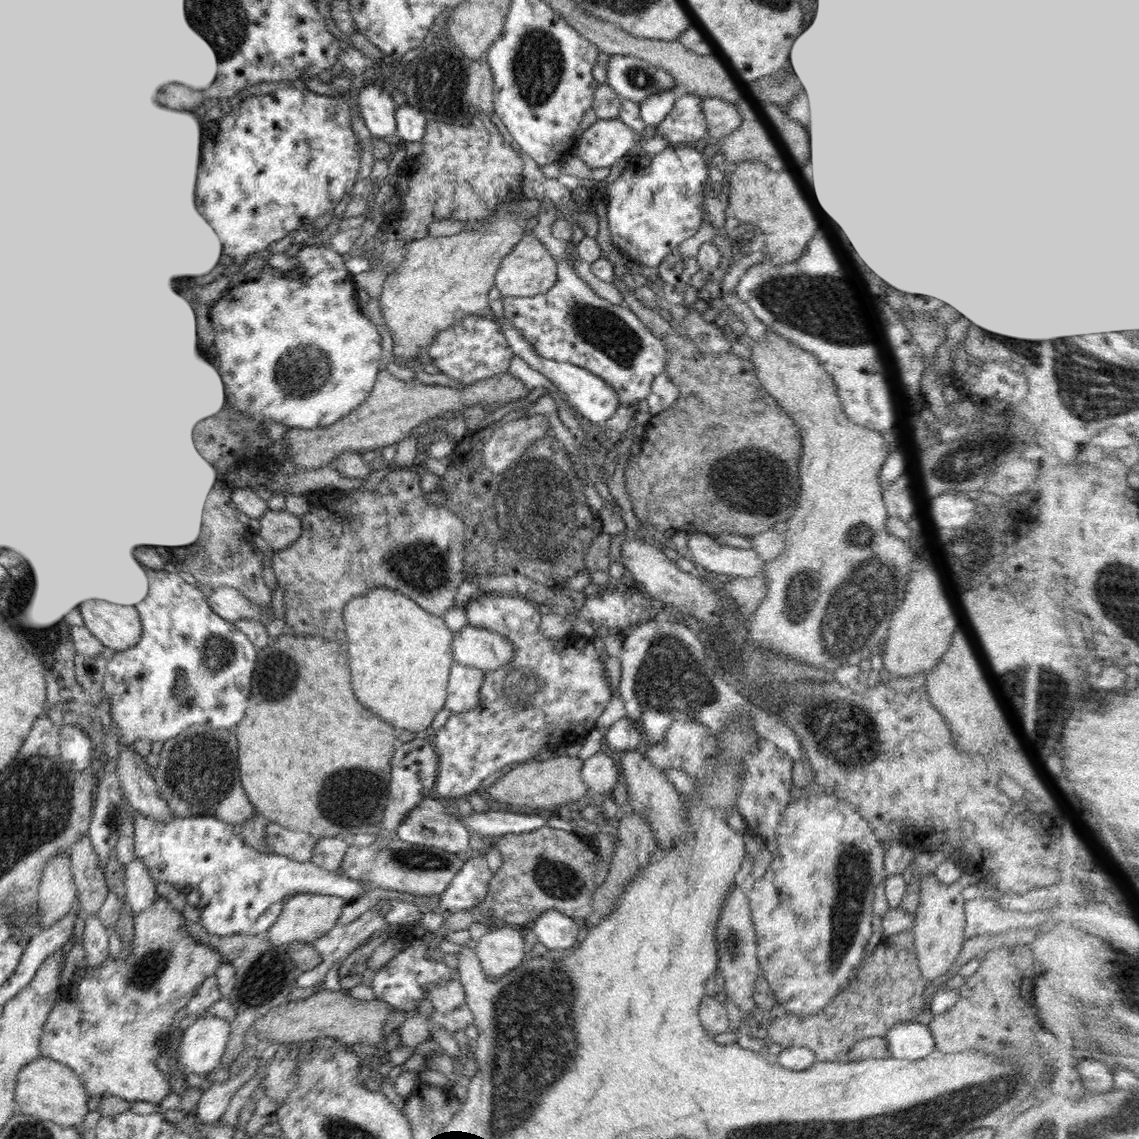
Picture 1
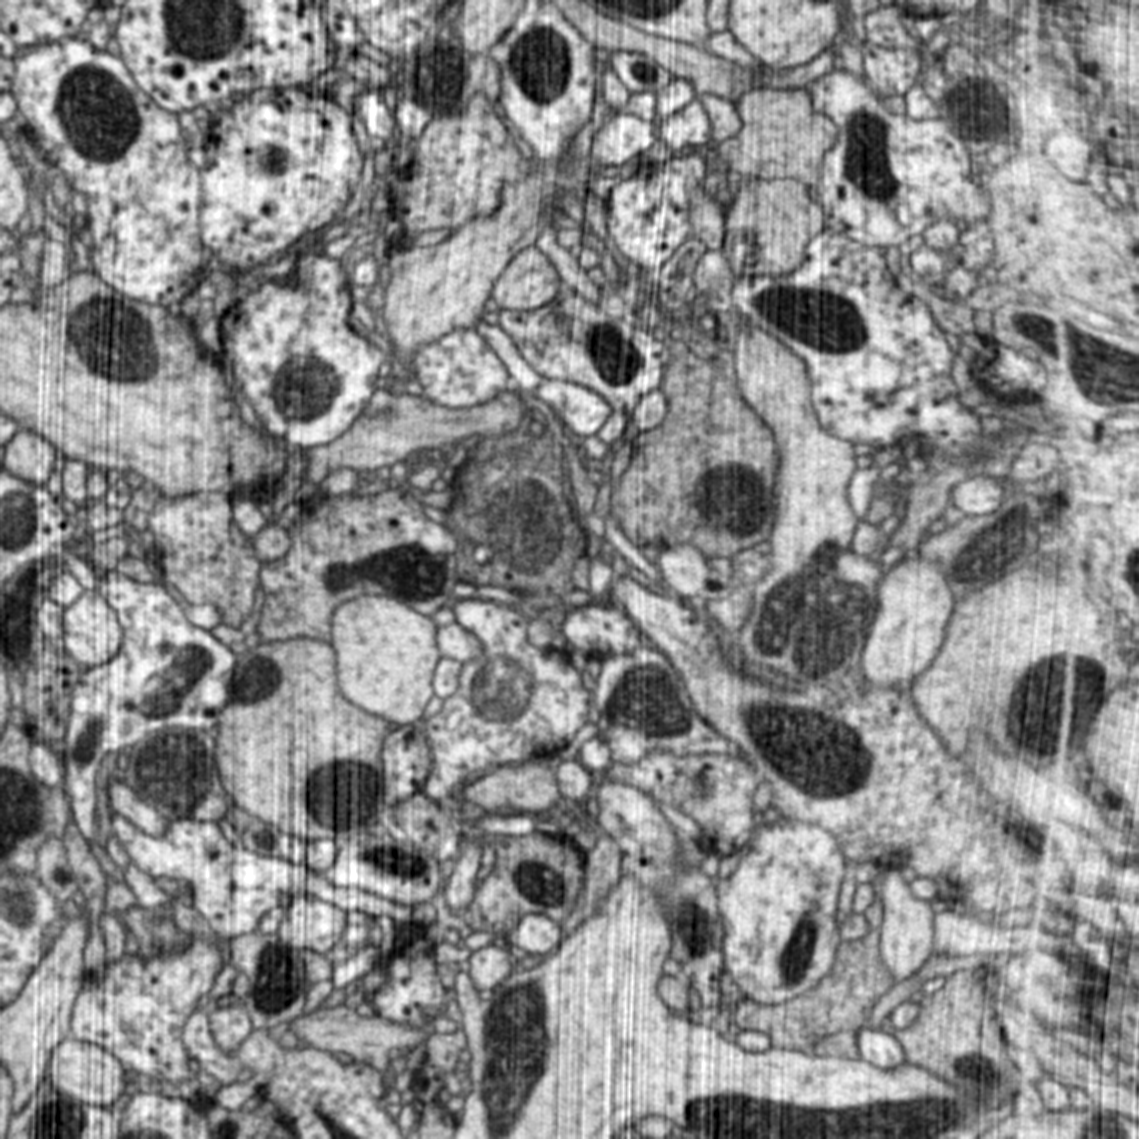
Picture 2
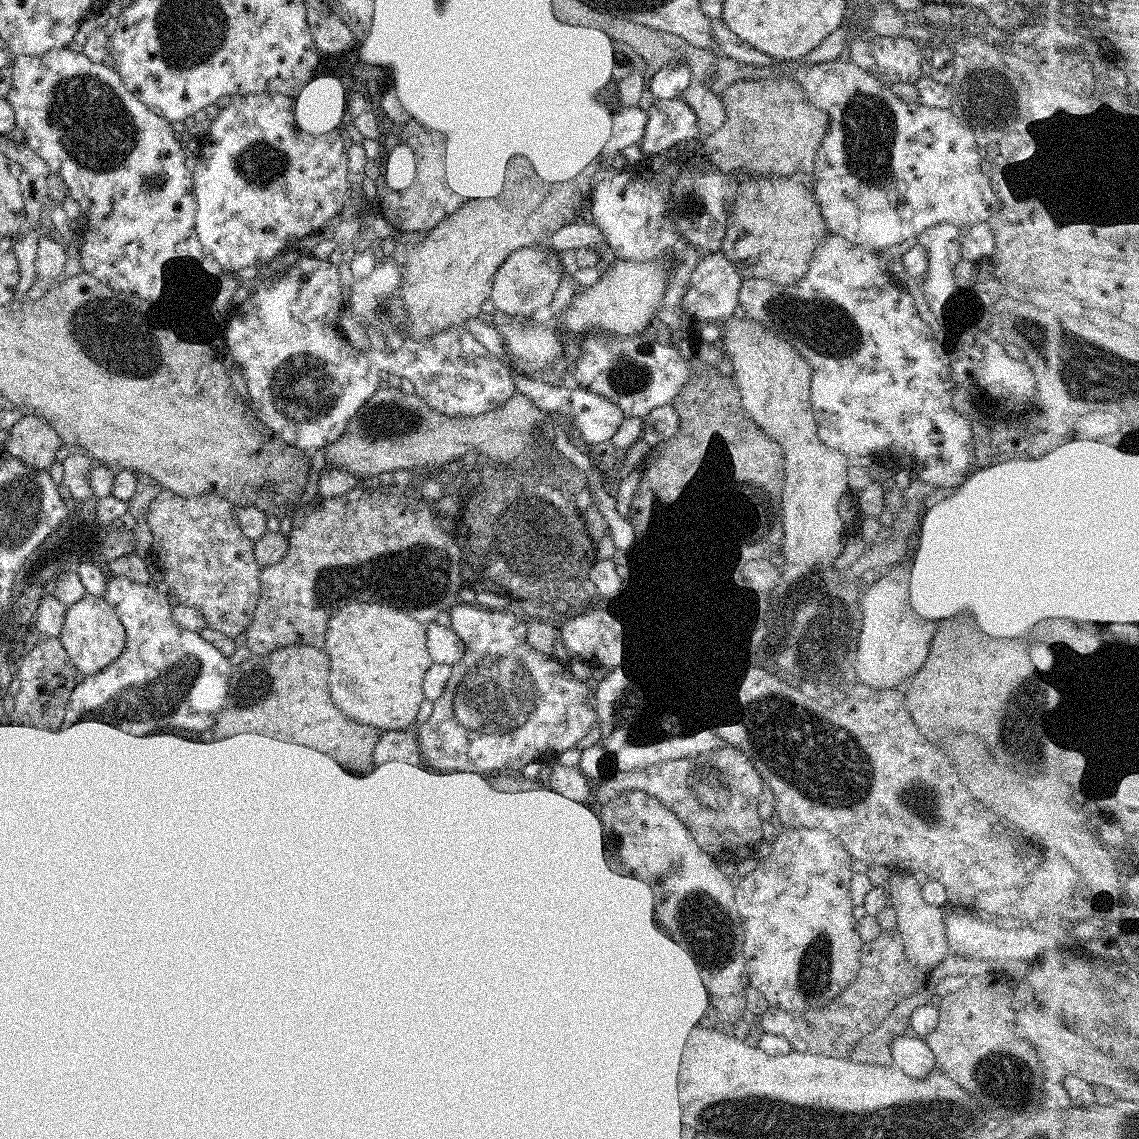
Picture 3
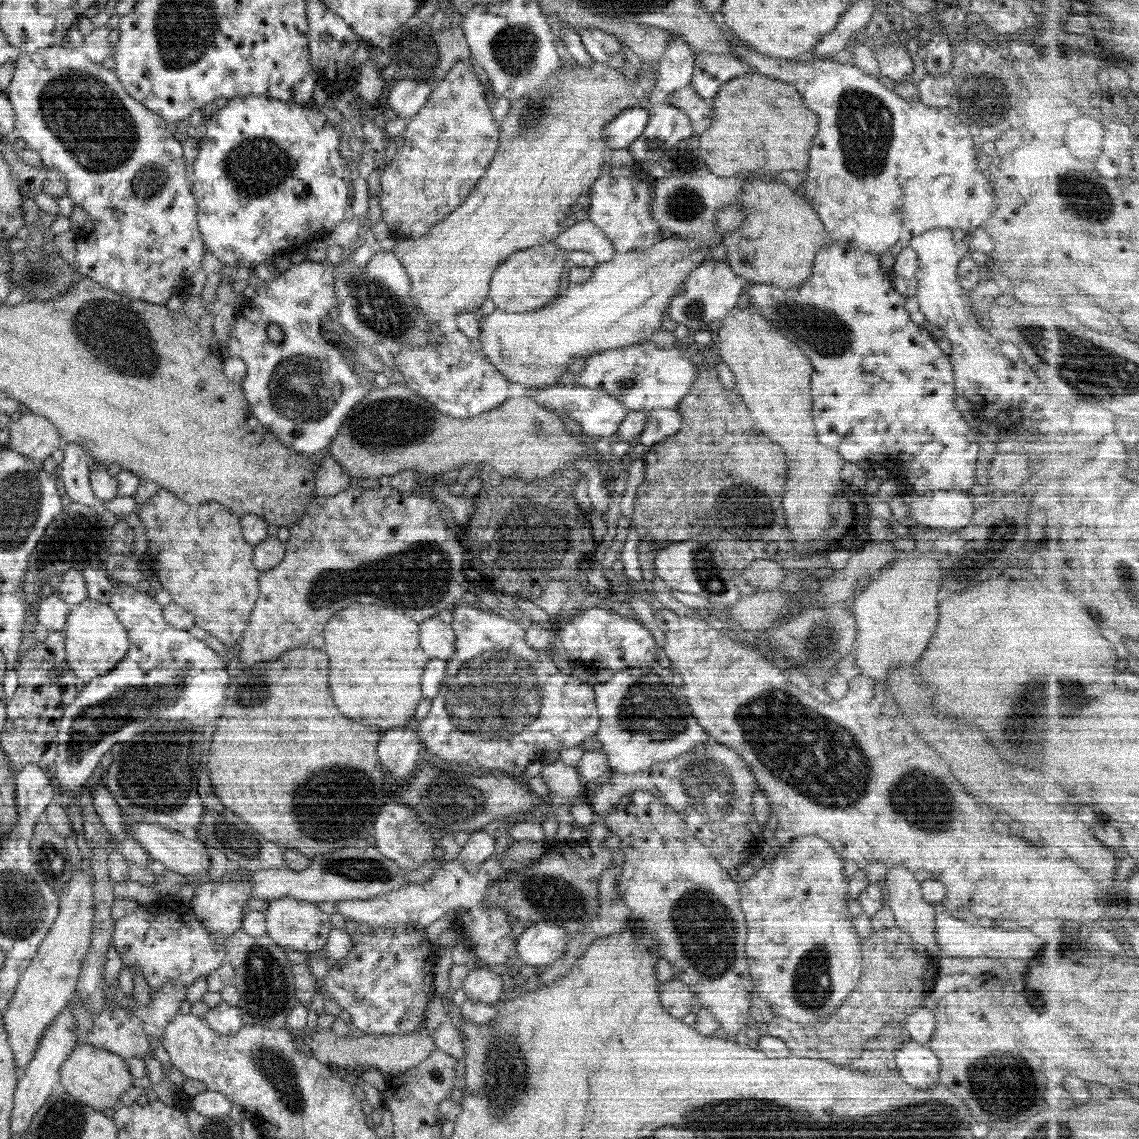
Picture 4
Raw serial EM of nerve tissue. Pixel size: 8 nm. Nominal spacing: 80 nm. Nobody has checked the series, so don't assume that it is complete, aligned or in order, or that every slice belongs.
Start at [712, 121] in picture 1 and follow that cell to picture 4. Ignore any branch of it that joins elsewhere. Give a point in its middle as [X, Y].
[702, 115]

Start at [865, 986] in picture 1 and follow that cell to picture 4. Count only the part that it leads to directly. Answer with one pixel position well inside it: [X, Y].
[895, 981]

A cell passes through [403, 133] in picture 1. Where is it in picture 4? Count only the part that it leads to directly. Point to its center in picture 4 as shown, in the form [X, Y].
[407, 98]

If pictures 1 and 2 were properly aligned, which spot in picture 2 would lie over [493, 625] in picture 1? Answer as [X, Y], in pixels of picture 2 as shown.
[481, 627]

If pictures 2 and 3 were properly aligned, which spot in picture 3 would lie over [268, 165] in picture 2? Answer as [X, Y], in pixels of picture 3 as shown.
[259, 167]

